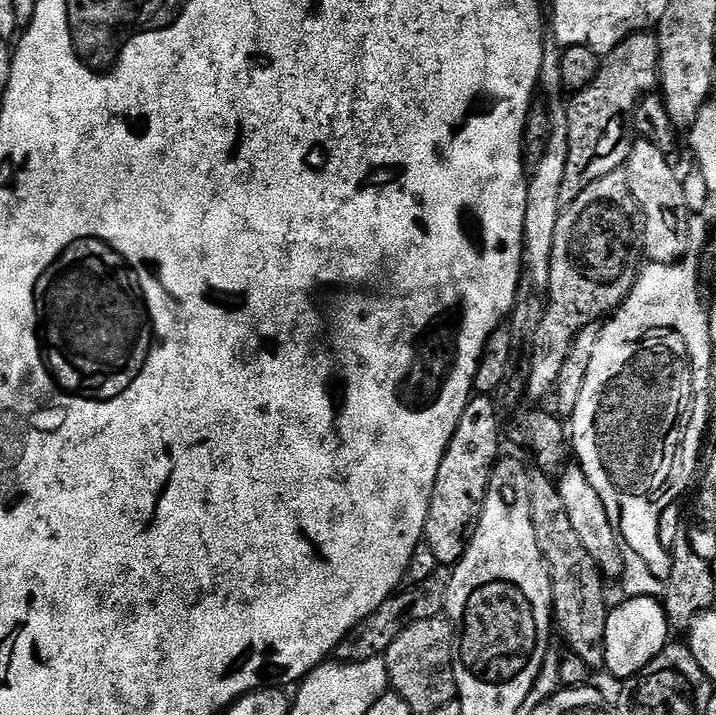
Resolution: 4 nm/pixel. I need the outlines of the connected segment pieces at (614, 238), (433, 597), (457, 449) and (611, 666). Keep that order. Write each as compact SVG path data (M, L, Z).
M623 171L611 172L606 174L606 178L598 178L598 182L594 182L590 186L586 186L586 190L582 190L582 194L578 194L578 198L574 198L574 202L570 202L561 211L558 218L558 226L554 229L554 250L550 254L550 278L548 279L548 287L546 289L546 303L544 305L544 317L542 322L538 322L538 330L532 339L532 351L529 355L530 362L530 382L528 383L527 395L533 396L533 401L540 402L543 396L551 397L553 395L556 383L558 382L558 374L562 374L562 362L566 362L566 354L570 354L570 346L574 342L574 338L582 331L586 325L597 323L601 318L607 317L616 311L623 304L625 298L632 293L632 288L636 285L636 277L638 269L642 264L642 217L640 208L636 205L634 194L630 190L625 173Z
M435 574L427 577L389 596L386 602L382 602L382 606L378 606L378 610L374 610L374 614L370 614L355 628L350 629L344 640L336 647L335 659L340 662L351 662L380 656L388 651L396 635L407 624L440 616L444 612L444 599L448 593L448 581L443 575L440 576Z
M473 395L466 410L462 410L462 418L458 418L454 438L450 438L448 449L444 451L442 466L438 466L438 478L434 482L434 494L430 498L430 510L426 514L423 538L433 551L437 565L455 566L468 549L472 530L480 519L480 506L488 493L492 467L501 455L499 414L491 395Z
M634 596L624 598L620 605L613 607L608 614L606 622L606 658L604 659L604 668L612 671L620 680L631 681L640 675L655 656L670 642L670 629L668 619L664 613L663 603L654 596Z

